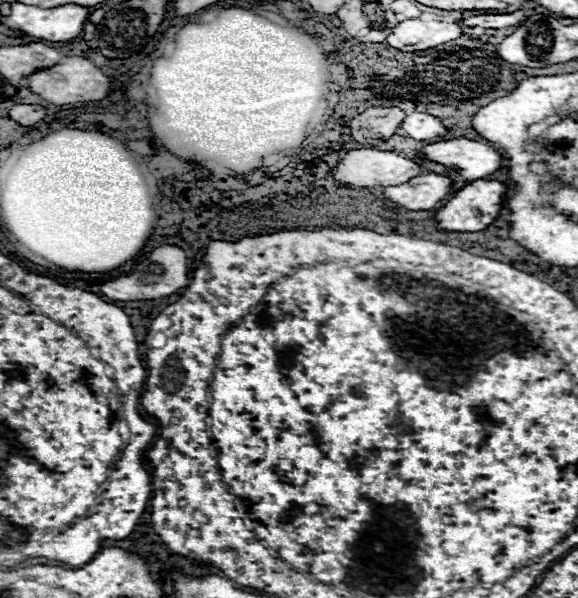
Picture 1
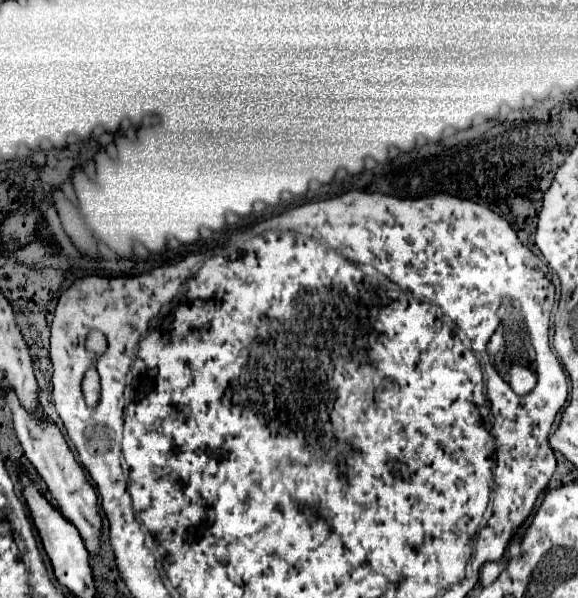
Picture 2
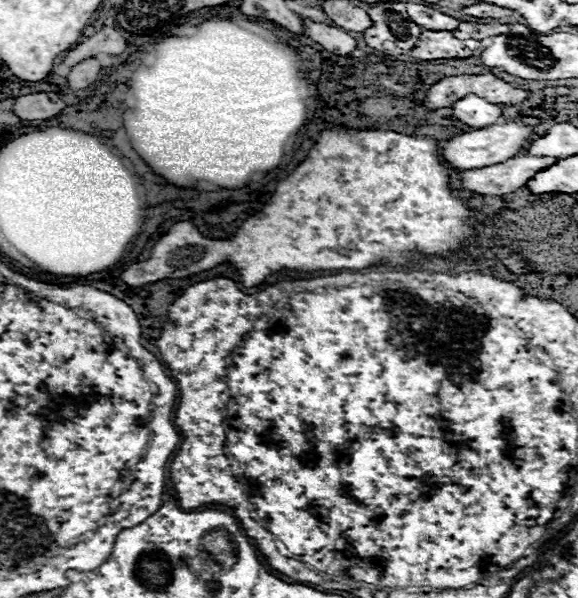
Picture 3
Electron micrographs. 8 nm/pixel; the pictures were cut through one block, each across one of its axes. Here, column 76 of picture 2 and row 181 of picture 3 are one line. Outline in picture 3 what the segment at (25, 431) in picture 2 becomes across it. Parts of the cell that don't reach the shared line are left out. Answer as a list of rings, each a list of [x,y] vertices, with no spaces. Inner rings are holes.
[[[516,156],[502,164],[492,164],[476,170],[462,172],[462,188],[482,196],[504,196],[526,188],[528,180],[542,168],[550,168],[558,158],[550,156]]]

